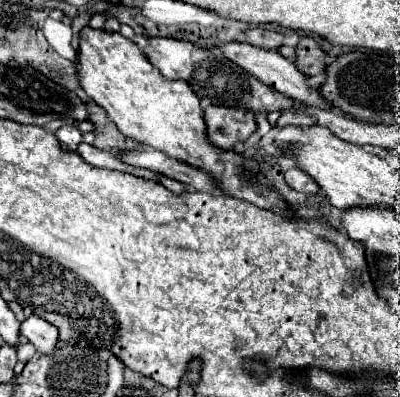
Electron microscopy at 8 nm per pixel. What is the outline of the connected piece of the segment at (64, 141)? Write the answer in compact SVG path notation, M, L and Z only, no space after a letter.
M61 127L57 133L57 139L59 139L59 145L63 151L75 151L77 145L81 143L81 131L77 127Z

